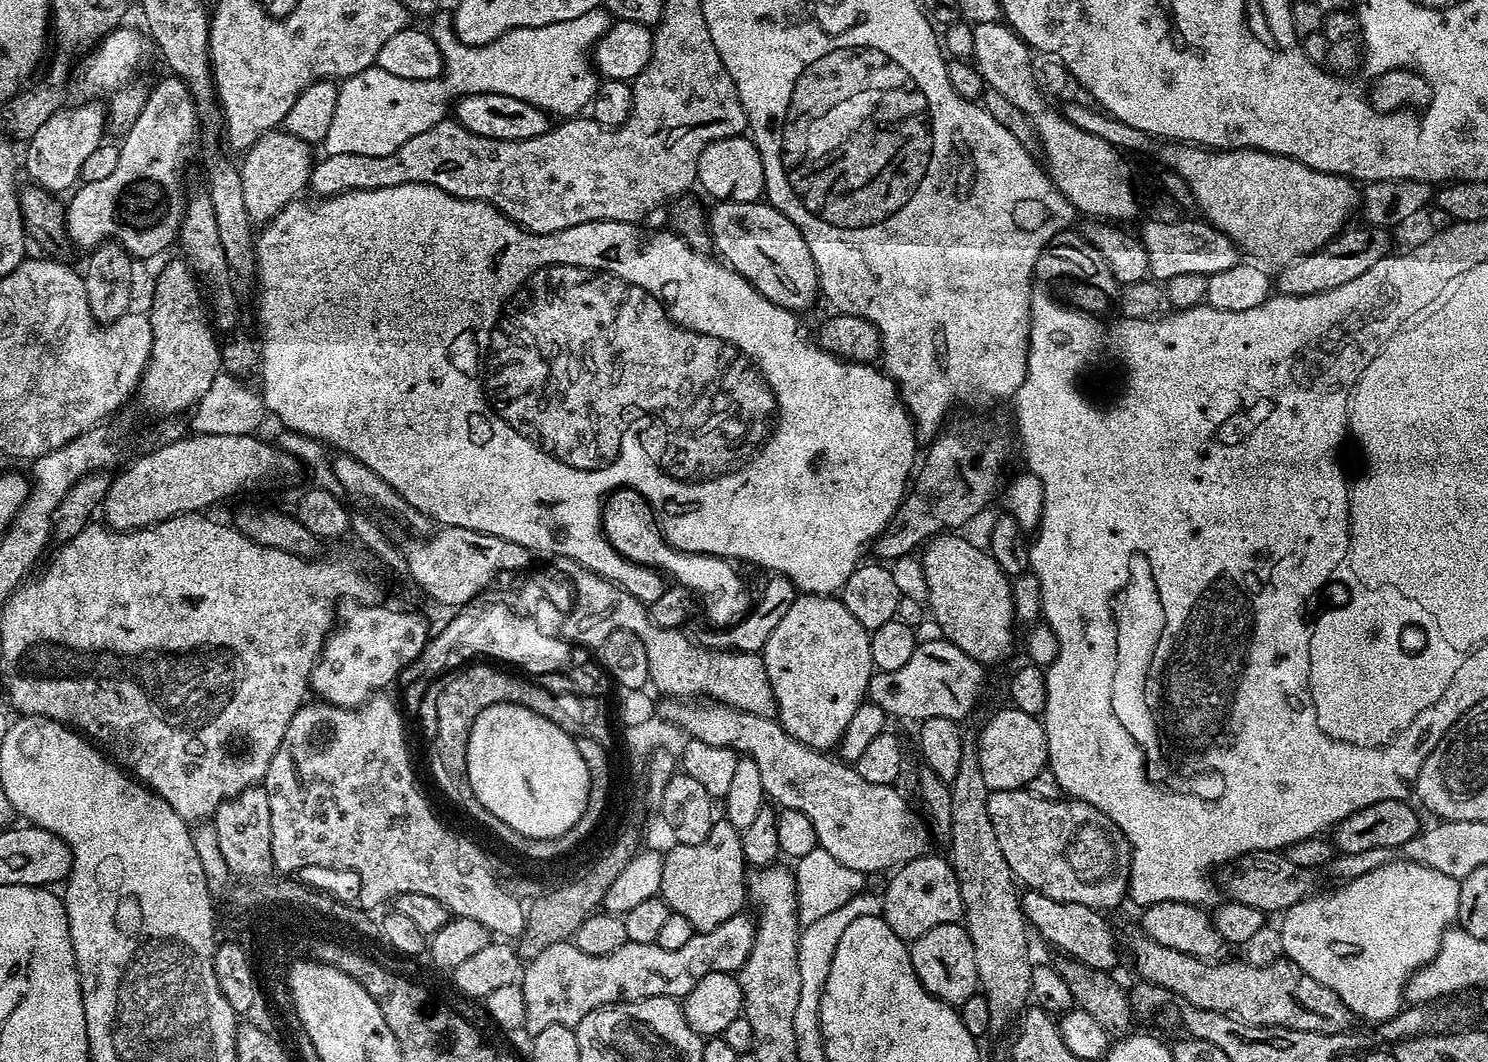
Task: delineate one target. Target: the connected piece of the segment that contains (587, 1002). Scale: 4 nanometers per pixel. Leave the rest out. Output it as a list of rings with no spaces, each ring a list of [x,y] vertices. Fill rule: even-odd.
[[[744,914],[732,916],[714,930],[696,932],[690,938],[690,942],[685,942],[679,950],[662,950],[662,946],[655,943],[634,944],[629,942],[618,946],[618,950],[614,950],[610,954],[595,956],[578,950],[575,943],[572,942],[546,946],[546,950],[539,952],[535,960],[527,961],[522,972],[524,1001],[528,1003],[527,1031],[530,1030],[529,1033],[535,1034],[546,1030],[546,1026],[555,1024],[575,1026],[586,1014],[590,1014],[590,1010],[603,1008],[605,1004],[645,1000],[655,996],[683,998],[694,990],[694,986],[699,980],[706,978],[706,974],[739,973],[750,954],[756,933],[755,923],[749,917],[747,920],[746,916]]]

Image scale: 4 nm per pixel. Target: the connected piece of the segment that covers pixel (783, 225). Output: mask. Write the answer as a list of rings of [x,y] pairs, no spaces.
[[[716,202],[706,216],[706,228],[710,233],[710,244],[720,251],[719,259],[734,269],[756,287],[765,298],[777,308],[803,314],[816,296],[821,295],[818,270],[806,246],[806,238],[782,214],[767,202]]]

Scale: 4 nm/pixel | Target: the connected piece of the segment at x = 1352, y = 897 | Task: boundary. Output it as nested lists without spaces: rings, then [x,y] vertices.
[[[1397,858],[1388,865],[1380,866],[1376,870],[1371,870],[1369,873],[1362,874],[1361,877],[1355,877],[1336,887],[1340,888],[1334,889],[1333,892],[1322,893],[1323,891],[1321,891],[1319,894],[1313,894],[1283,913],[1284,921],[1280,924],[1280,944],[1284,947],[1283,955],[1293,964],[1298,965],[1303,972],[1310,974],[1310,978],[1314,978],[1322,986],[1334,990],[1338,994],[1338,998],[1342,998],[1344,1005],[1352,1011],[1353,1017],[1360,1019],[1361,1016],[1364,1022],[1390,1020],[1397,1012],[1401,1011],[1404,989],[1408,979],[1412,977],[1417,968],[1430,963],[1434,954],[1440,949],[1445,932],[1457,923],[1460,881],[1454,877],[1448,877],[1436,869],[1430,869],[1426,865],[1416,864],[1407,858]]]

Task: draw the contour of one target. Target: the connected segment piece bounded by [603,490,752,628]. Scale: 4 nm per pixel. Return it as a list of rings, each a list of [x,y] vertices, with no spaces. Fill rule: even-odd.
[[[618,491],[616,497],[605,500],[603,508],[607,540],[620,554],[635,564],[650,567],[654,570],[663,570],[670,578],[675,580],[681,587],[695,593],[710,594],[710,610],[708,612],[713,625],[724,628],[741,619],[748,611],[752,598],[748,596],[748,590],[734,567],[725,557],[710,556],[698,552],[683,552],[675,549],[664,539],[663,533],[659,530],[659,525],[655,521],[655,515],[648,501],[640,500],[636,493]]]

